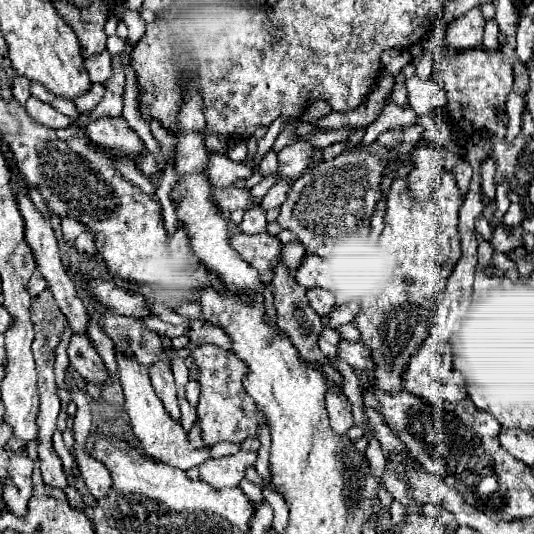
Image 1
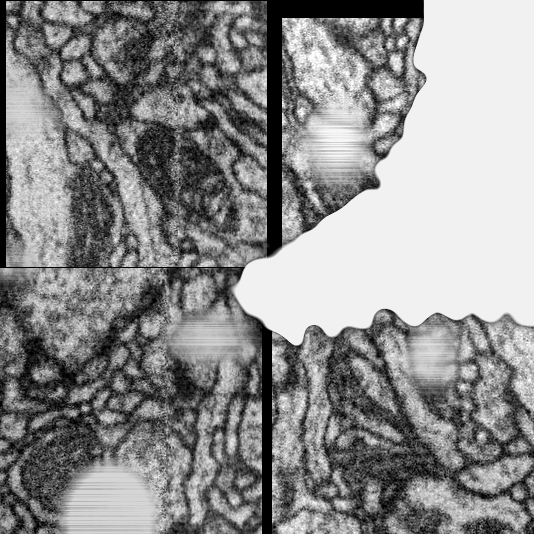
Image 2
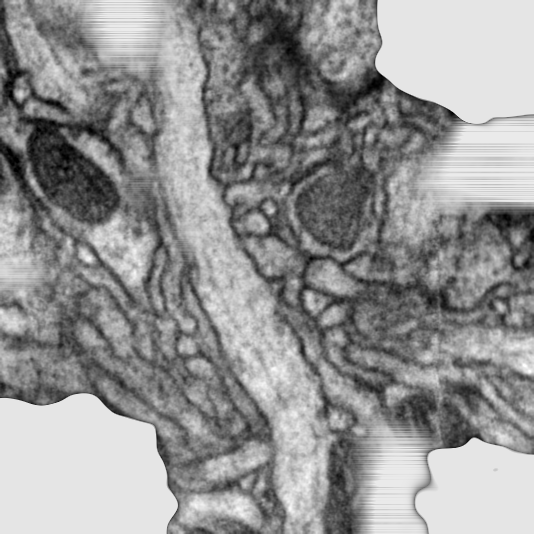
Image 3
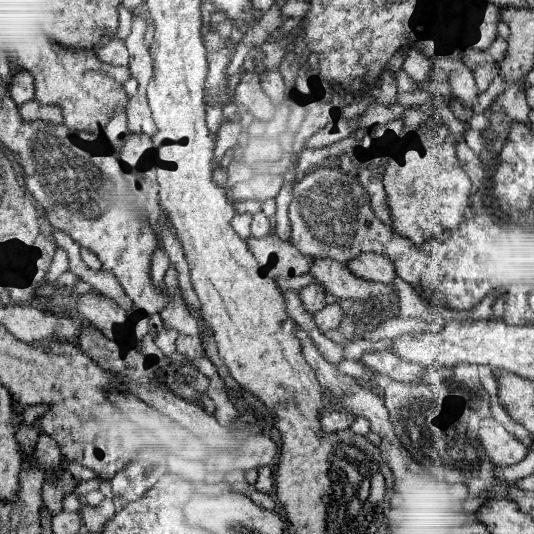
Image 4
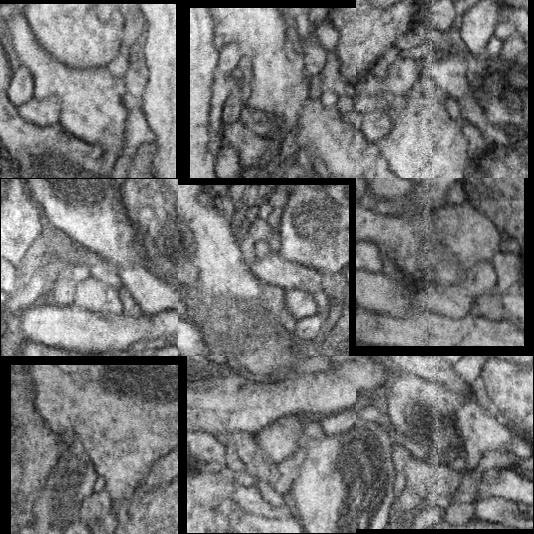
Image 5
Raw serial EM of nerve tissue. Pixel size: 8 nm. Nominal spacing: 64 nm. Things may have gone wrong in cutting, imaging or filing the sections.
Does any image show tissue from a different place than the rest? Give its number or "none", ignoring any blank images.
none

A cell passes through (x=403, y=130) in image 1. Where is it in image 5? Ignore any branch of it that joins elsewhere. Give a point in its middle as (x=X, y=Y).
(x=376, y=125)

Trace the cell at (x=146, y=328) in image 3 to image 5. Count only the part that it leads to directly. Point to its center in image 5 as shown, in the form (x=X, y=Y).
(x=131, y=306)

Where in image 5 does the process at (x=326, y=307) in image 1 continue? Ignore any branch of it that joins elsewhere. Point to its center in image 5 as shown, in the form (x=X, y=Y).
(x=301, y=304)

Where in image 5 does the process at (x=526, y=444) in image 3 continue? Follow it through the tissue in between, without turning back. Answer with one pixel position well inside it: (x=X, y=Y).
(x=480, y=433)

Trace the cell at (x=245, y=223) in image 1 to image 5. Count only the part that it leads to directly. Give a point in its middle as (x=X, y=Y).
(x=261, y=230)

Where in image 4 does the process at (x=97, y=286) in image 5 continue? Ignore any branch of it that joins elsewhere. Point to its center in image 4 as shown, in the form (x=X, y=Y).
(x=102, y=310)

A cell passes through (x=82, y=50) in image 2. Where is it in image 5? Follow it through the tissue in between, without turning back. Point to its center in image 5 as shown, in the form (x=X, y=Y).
(x=307, y=329)

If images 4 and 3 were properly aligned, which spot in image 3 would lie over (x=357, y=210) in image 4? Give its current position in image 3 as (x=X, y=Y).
(x=357, y=210)

